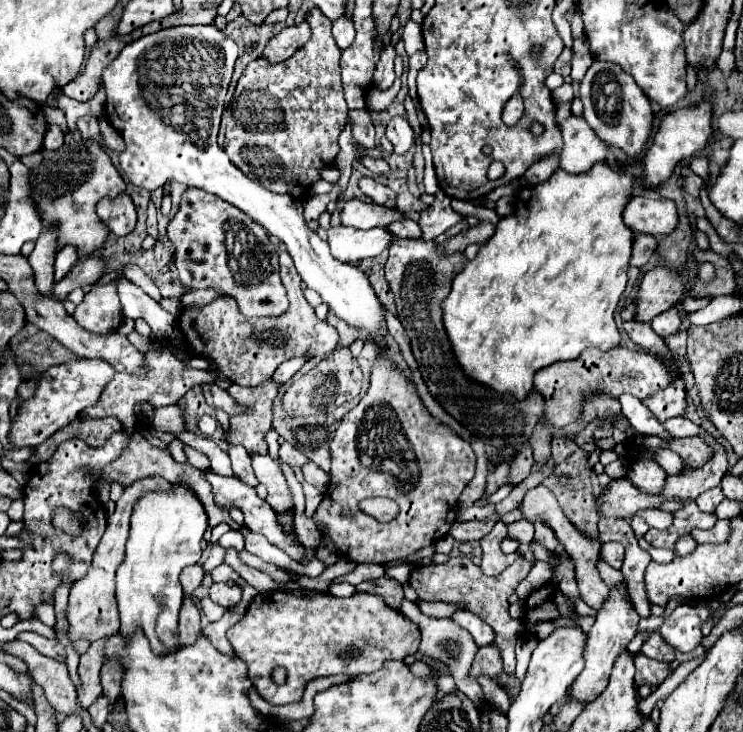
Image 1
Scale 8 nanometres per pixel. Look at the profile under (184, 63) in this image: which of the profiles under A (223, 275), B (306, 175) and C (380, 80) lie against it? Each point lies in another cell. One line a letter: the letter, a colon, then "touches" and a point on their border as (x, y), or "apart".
A: touches (240, 211)
B: touches (257, 180)
C: apart

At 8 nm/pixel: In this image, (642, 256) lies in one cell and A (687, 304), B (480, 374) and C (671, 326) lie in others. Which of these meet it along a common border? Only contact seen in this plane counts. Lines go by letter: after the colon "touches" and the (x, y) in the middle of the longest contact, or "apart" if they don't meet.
A: apart
B: touches (631, 249)
C: apart

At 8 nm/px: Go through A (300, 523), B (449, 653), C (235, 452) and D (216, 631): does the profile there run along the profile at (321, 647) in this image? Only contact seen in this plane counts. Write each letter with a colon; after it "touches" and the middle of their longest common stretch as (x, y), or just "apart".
A: apart
B: touches (417, 626)
C: apart
D: touches (227, 637)

